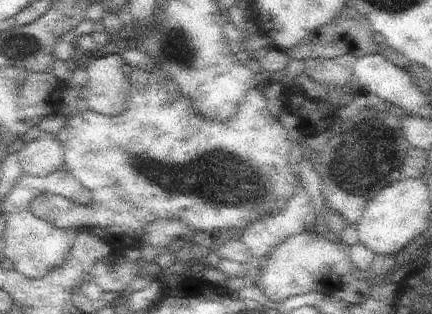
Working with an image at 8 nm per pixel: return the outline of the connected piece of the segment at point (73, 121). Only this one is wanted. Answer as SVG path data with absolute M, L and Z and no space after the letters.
M136 67L129 74L129 79L132 84L130 100L128 101L128 108L121 115L108 116L90 110L76 111L71 106L67 123L57 134L65 156L64 169L73 174L85 187L89 188L92 194L92 202L88 206L78 206L78 204L66 200L66 197L46 193L44 196L36 197L32 201L31 209L36 216L61 229L71 228L86 231L95 234L102 240L108 240L112 246L124 246L126 248L126 246L141 246L146 227L153 220L159 218L179 220L194 233L197 231L211 233L212 231L220 231L222 229L228 229L229 231L242 230L243 232L250 224L258 222L262 216L279 213L287 205L289 198L300 186L296 174L292 174L293 171L290 165L297 148L288 138L288 133L280 121L278 121L278 118L272 116L272 113L269 111L262 86L259 86L259 88L255 86L248 91L242 104L239 106L238 112L231 119L219 121L210 120L201 115L192 102L190 102L190 99L186 99L179 92L177 82L166 74L156 75L153 72Z

